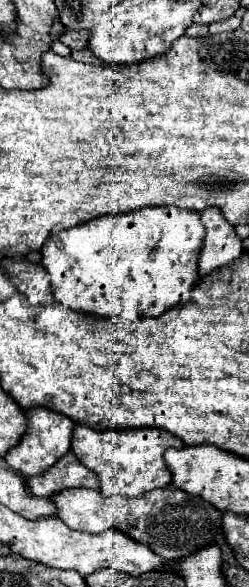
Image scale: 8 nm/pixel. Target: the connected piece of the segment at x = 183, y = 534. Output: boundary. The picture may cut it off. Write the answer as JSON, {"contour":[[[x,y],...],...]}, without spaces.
{"contour":[[[175,486],[157,488],[137,498],[127,498],[127,496],[105,498],[97,490],[75,488],[59,492],[57,496],[53,496],[53,502],[57,504],[57,516],[69,528],[87,534],[103,534],[109,528],[117,528],[129,538],[149,546],[151,552],[155,552],[167,562],[193,556],[195,552],[217,542],[217,538],[223,532],[221,510],[205,502],[201,496],[189,496],[187,492]]]}

